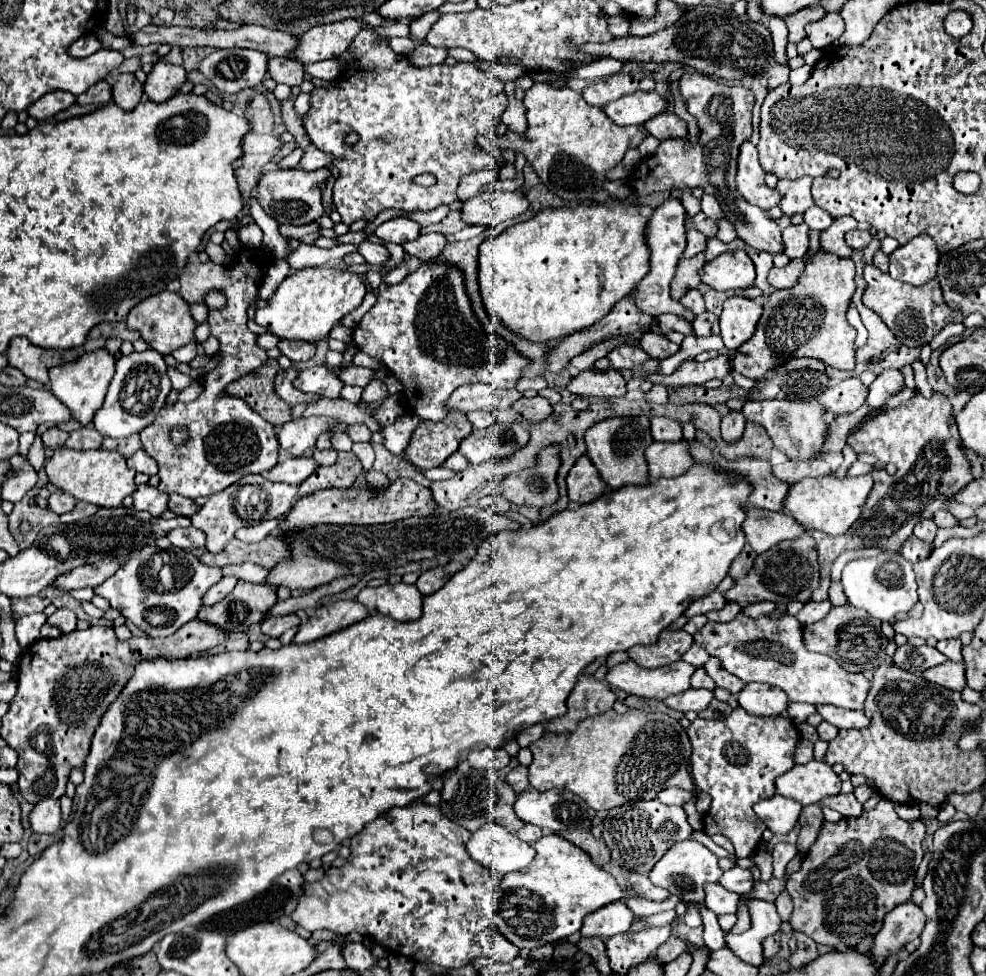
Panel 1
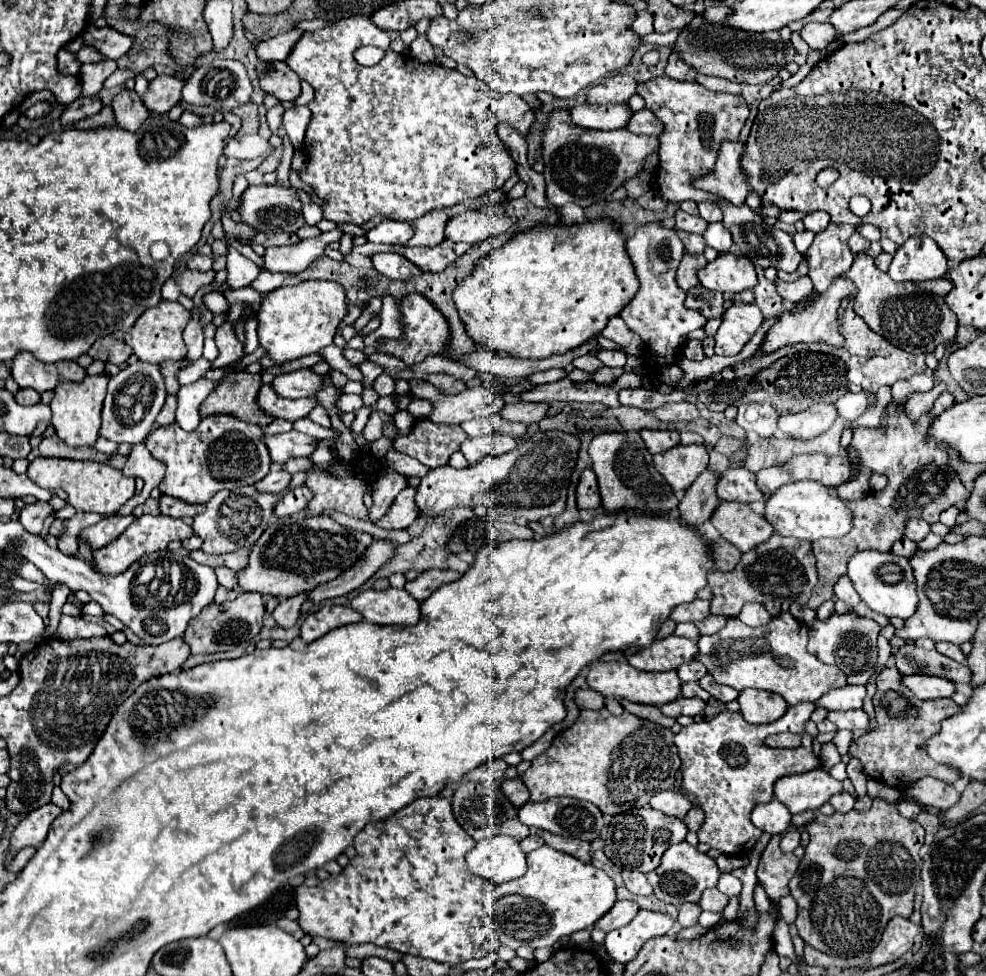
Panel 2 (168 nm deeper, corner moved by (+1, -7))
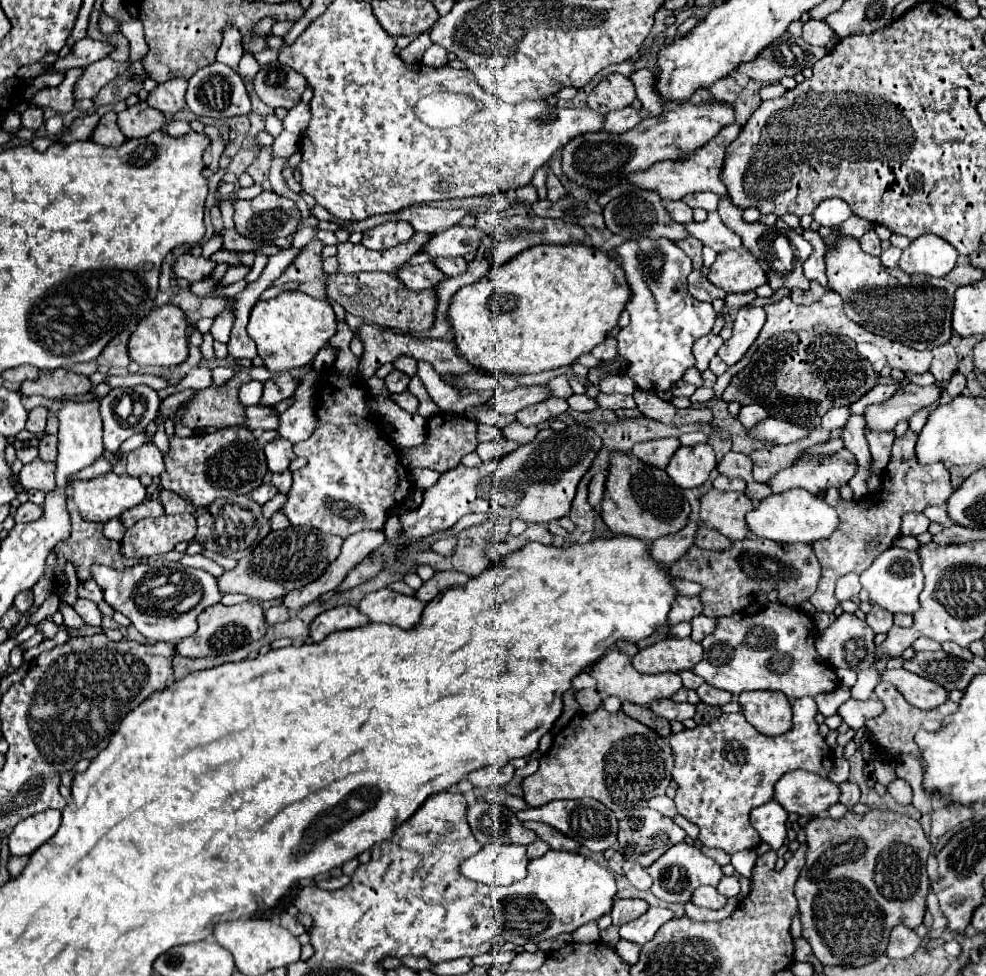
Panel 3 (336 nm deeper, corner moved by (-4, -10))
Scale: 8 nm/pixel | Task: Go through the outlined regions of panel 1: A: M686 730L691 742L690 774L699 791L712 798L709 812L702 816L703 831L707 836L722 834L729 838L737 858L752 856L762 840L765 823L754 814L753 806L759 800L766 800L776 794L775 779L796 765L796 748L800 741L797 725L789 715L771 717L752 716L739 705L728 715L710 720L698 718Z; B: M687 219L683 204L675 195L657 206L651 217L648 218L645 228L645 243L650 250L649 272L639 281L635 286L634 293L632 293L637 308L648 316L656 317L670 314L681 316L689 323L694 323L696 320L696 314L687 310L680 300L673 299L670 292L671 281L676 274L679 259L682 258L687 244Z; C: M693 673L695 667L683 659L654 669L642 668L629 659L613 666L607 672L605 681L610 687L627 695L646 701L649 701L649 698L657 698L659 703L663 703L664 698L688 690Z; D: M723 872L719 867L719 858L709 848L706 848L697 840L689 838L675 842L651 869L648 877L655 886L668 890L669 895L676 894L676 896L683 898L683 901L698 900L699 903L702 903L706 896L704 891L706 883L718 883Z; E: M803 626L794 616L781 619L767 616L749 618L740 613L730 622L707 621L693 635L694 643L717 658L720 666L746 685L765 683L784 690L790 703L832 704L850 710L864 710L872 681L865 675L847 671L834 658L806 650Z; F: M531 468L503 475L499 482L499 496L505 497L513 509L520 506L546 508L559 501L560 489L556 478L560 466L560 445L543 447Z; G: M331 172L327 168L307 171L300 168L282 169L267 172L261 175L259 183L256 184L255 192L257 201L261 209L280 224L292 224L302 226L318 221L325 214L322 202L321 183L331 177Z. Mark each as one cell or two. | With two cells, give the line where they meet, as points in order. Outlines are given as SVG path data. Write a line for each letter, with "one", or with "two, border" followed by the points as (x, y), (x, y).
A: one
B: one
C: one
D: one
E: one
F: one
G: one

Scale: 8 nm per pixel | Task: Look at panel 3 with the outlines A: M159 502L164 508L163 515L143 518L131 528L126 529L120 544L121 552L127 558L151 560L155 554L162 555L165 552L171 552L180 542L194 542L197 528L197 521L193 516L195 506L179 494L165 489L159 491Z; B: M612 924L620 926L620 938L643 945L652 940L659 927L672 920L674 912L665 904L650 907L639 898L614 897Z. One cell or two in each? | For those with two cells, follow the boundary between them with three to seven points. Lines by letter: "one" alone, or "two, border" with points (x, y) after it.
A: two, border (163, 513), (189, 512), (192, 514)
B: two, border (649, 906), (643, 913), (620, 926)

